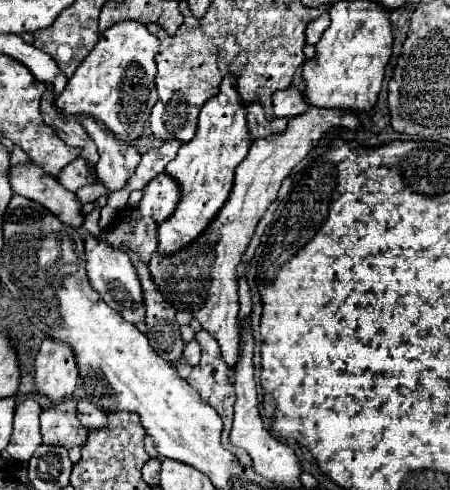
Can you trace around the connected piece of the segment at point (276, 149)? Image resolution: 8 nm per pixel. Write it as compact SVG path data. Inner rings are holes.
M308 108L308 112L304 112L304 114L300 114L298 118L292 118L290 122L288 122L288 128L286 128L286 132L284 134L276 134L276 136L272 136L272 138L260 138L260 140L254 140L252 142L252 146L250 146L250 152L248 152L248 156L244 158L244 162L236 168L236 180L234 180L234 188L232 188L232 194L230 194L230 198L228 198L228 202L224 204L224 208L220 210L220 214L210 222L210 226L206 228L206 232L198 238L198 240L194 240L192 244L188 244L186 248L182 248L180 252L176 252L176 254L172 254L172 256L166 256L166 258L160 258L160 254L158 252L154 252L154 256L150 258L150 264L148 264L148 268L150 268L150 272L152 272L152 278L154 278L154 282L158 284L158 290L162 292L162 296L164 296L164 300L168 302L168 304L172 304L176 310L188 310L188 312L192 312L194 314L194 318L202 324L202 328L206 330L206 332L210 332L210 336L212 338L216 338L216 342L218 342L218 346L220 346L220 354L222 354L222 360L226 362L226 366L230 368L230 372L232 372L232 368L234 368L234 364L238 362L238 326L236 326L236 322L238 322L238 280L236 280L236 266L238 266L238 262L242 260L242 254L244 254L244 250L246 250L246 246L248 246L248 242L250 242L250 238L252 238L252 234L254 234L254 230L256 230L256 224L258 224L258 220L262 218L262 214L266 212L266 208L276 200L276 194L278 194L278 188L280 188L280 184L282 184L282 180L290 174L290 170L320 142L320 138L322 138L322 134L328 130L328 128L332 128L332 126L346 126L348 130L354 130L356 126L358 126L358 116L356 114L352 114L352 112L344 112L344 110L326 110L326 108Z

